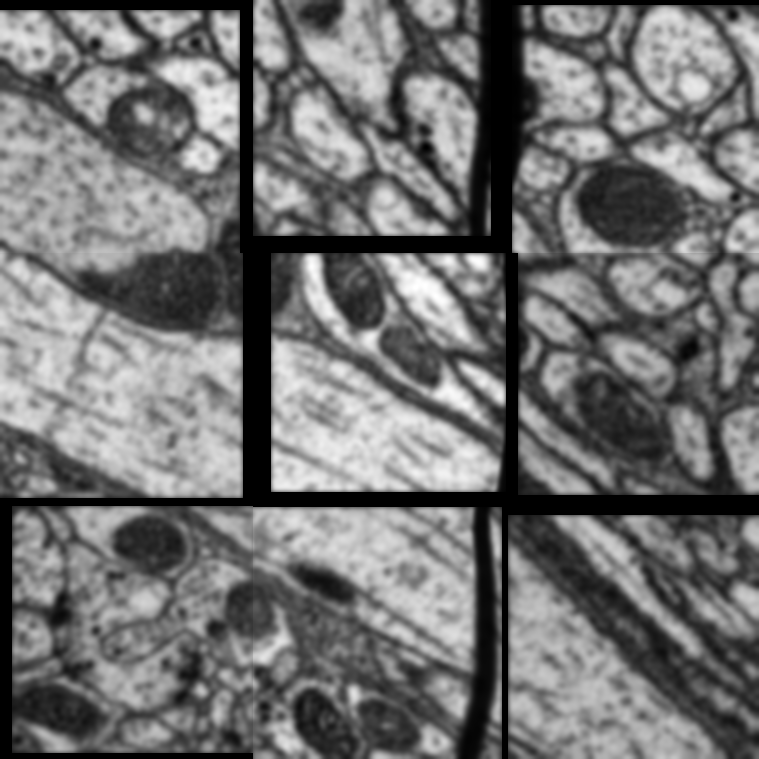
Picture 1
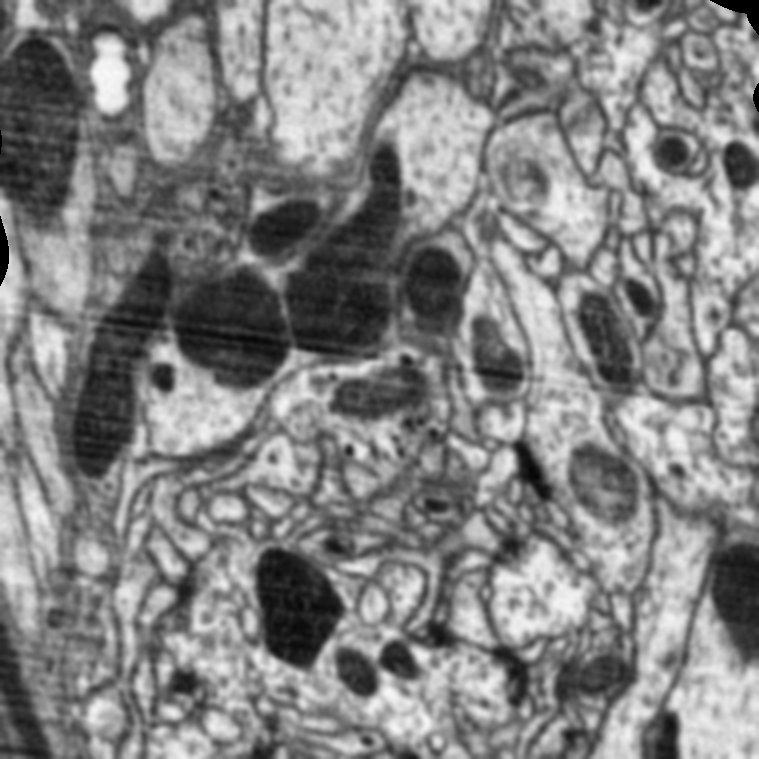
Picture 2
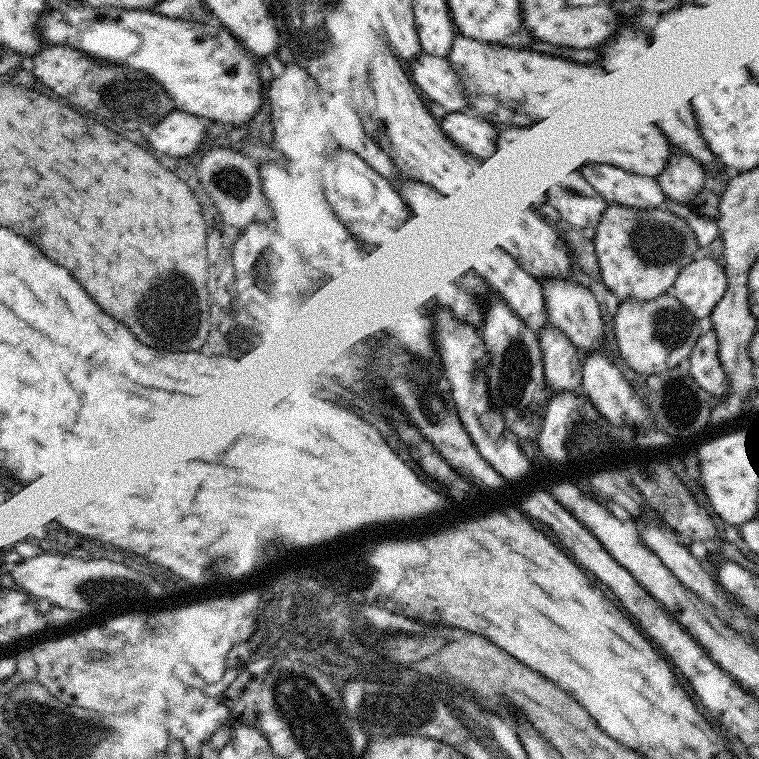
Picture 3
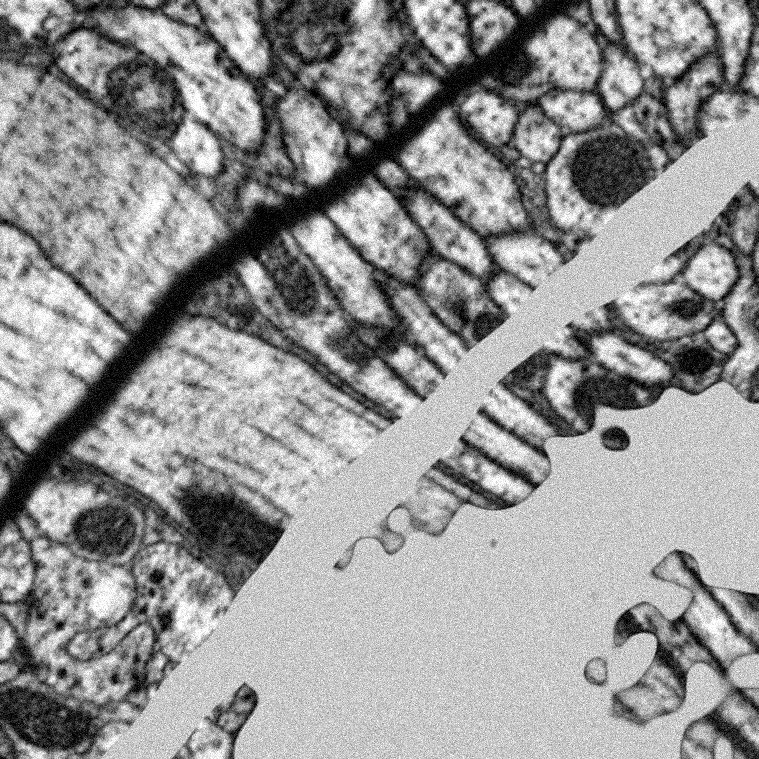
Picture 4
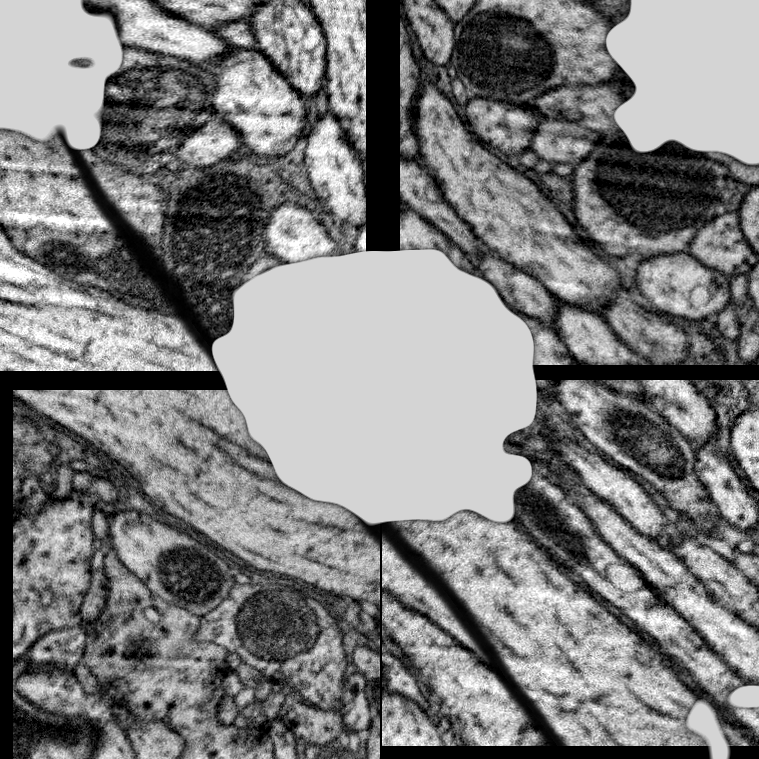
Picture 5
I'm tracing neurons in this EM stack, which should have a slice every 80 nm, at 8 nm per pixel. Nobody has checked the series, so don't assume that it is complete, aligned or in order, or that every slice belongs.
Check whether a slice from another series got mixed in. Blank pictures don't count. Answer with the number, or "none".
2

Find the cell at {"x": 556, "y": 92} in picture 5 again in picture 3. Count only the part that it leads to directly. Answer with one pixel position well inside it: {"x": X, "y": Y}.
{"x": 618, "y": 186}

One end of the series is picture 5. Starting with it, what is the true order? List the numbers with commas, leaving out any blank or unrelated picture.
5, 1, 4, 3

